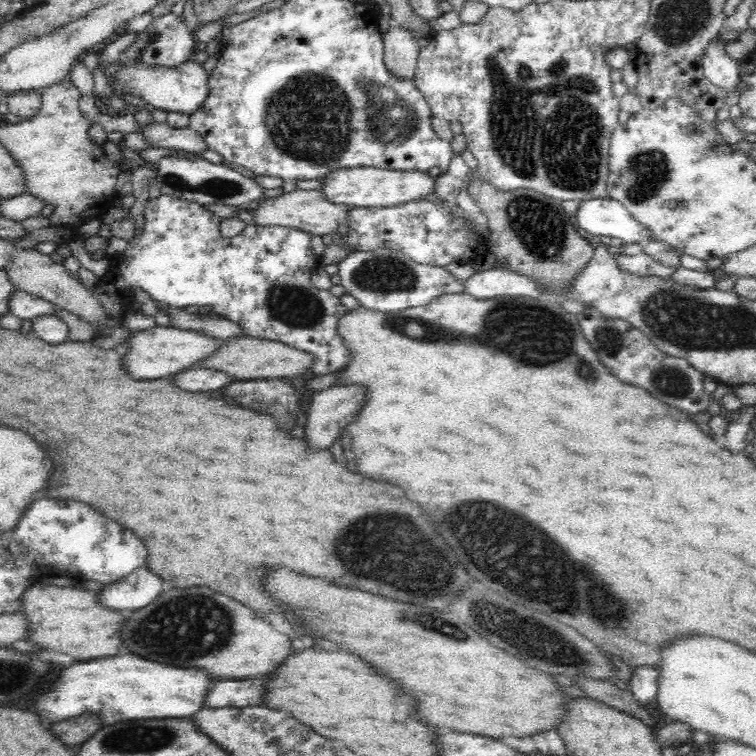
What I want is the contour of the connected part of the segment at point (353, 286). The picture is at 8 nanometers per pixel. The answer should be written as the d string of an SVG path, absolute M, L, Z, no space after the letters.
M388 248L349 252L335 264L343 294L355 298L360 306L380 312L422 306L437 296L463 292L460 280L447 273L444 267L416 264L402 252Z

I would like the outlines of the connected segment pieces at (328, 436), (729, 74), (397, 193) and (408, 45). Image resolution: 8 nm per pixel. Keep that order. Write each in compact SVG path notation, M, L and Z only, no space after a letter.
M330 385L326 389L319 390L306 400L304 412L304 436L314 444L314 448L330 448L334 440L338 438L338 430L346 424L346 420L352 420L356 414L360 414L360 406L366 400L366 387L364 385Z
M718 35L709 40L709 44L701 56L701 61L704 74L708 77L708 80L728 91L727 104L737 104L739 97L738 94L735 94L733 86L740 83L738 61L728 55L725 46L720 43Z
M354 167L336 169L320 177L320 189L333 204L345 205L346 208L384 208L397 207L400 204L412 203L416 198L435 191L436 180L428 178L424 172L393 171L374 167Z
M395 26L383 39L385 68L390 76L397 77L397 82L413 80L420 48L416 37L414 33L407 33L400 26Z

